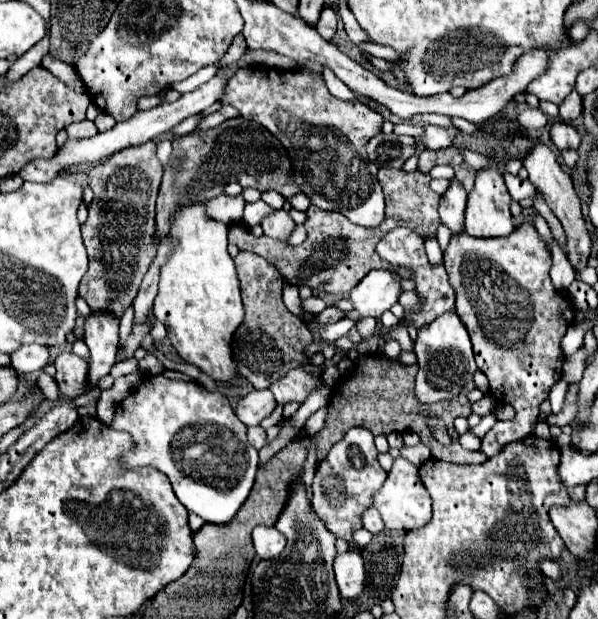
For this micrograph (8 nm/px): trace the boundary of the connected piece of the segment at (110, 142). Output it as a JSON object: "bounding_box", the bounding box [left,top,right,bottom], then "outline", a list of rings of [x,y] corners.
{"bounding_box":[20,74,226,182],"outline":[[[216,74],[210,82],[206,82],[200,90],[196,92],[190,92],[190,94],[182,94],[176,102],[162,102],[160,106],[156,108],[150,108],[150,110],[138,110],[134,116],[130,116],[130,120],[124,120],[124,122],[118,122],[114,128],[106,130],[106,132],[98,132],[96,136],[92,138],[86,138],[86,140],[66,140],[64,146],[58,148],[58,152],[52,156],[52,160],[32,160],[30,164],[26,164],[26,168],[22,168],[20,176],[22,180],[28,180],[28,182],[50,182],[54,180],[58,174],[66,172],[68,168],[72,166],[80,166],[80,164],[86,164],[86,166],[94,166],[94,164],[100,164],[102,160],[110,158],[112,154],[124,150],[124,148],[130,148],[130,146],[140,146],[148,140],[154,140],[166,132],[170,132],[176,124],[180,124],[184,118],[188,116],[194,116],[198,112],[202,112],[204,108],[212,106],[216,100],[220,100],[222,96],[222,90],[226,86],[226,74]]]}

